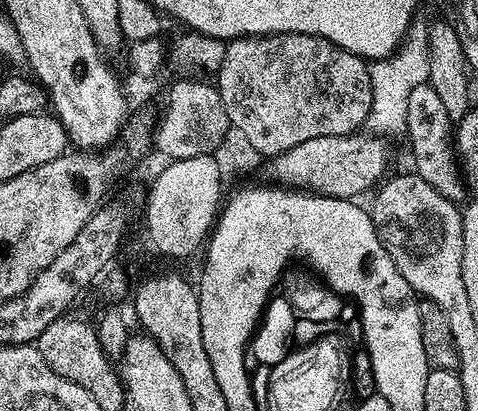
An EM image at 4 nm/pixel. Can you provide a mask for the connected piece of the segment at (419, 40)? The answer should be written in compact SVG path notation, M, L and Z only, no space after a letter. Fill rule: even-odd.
M415 26L395 55L378 60L380 69L376 69L376 84L372 86L372 110L366 125L367 128L372 128L369 130L373 134L383 135L385 138L401 136L407 127L407 100L410 99L410 93L418 84L429 80L427 28Z

